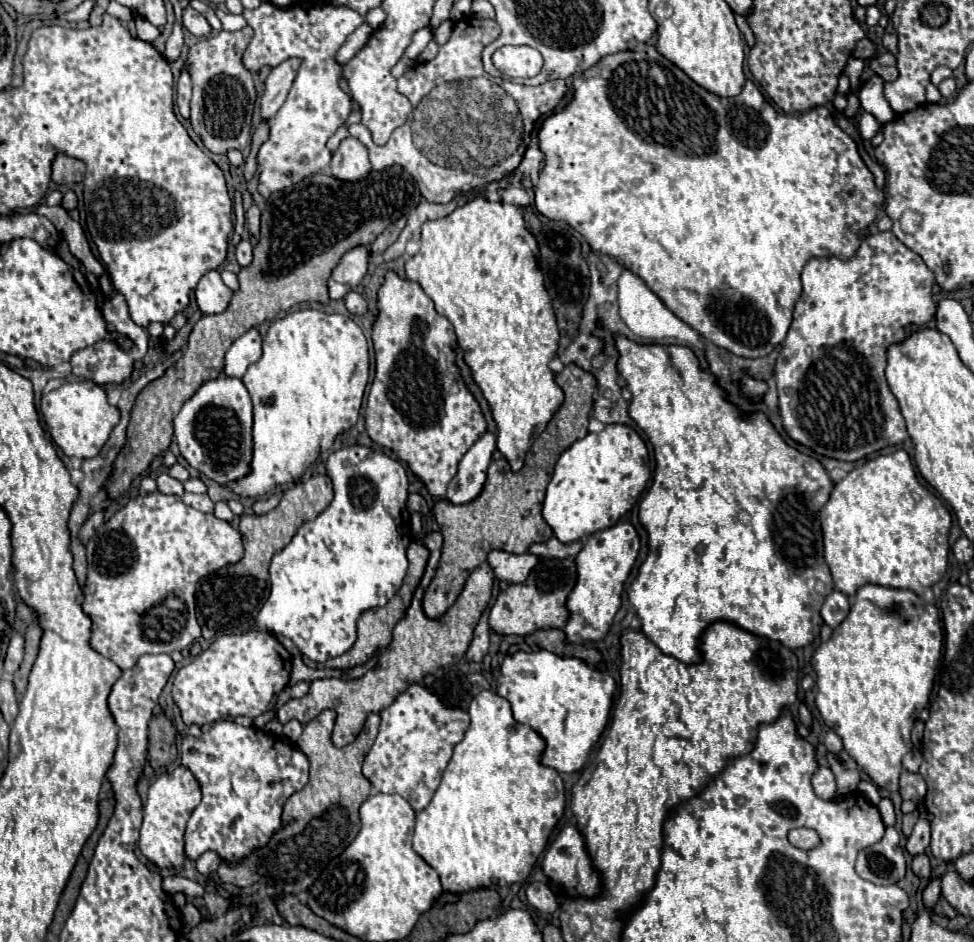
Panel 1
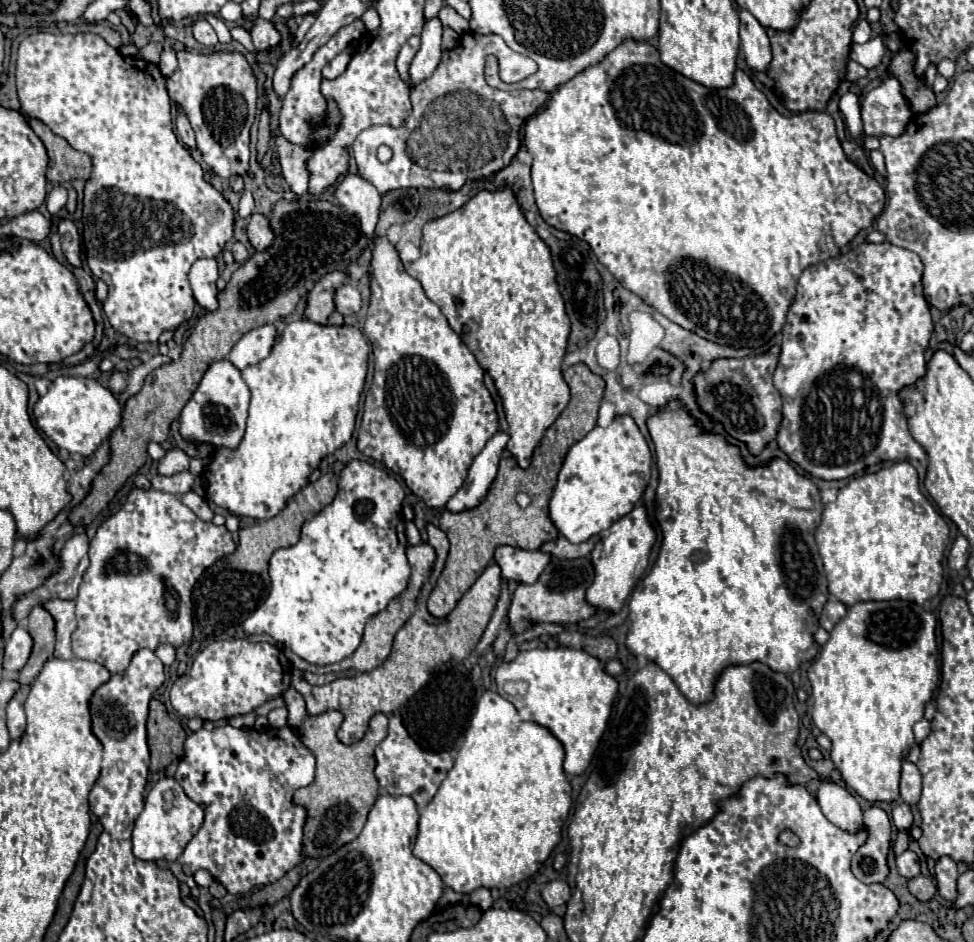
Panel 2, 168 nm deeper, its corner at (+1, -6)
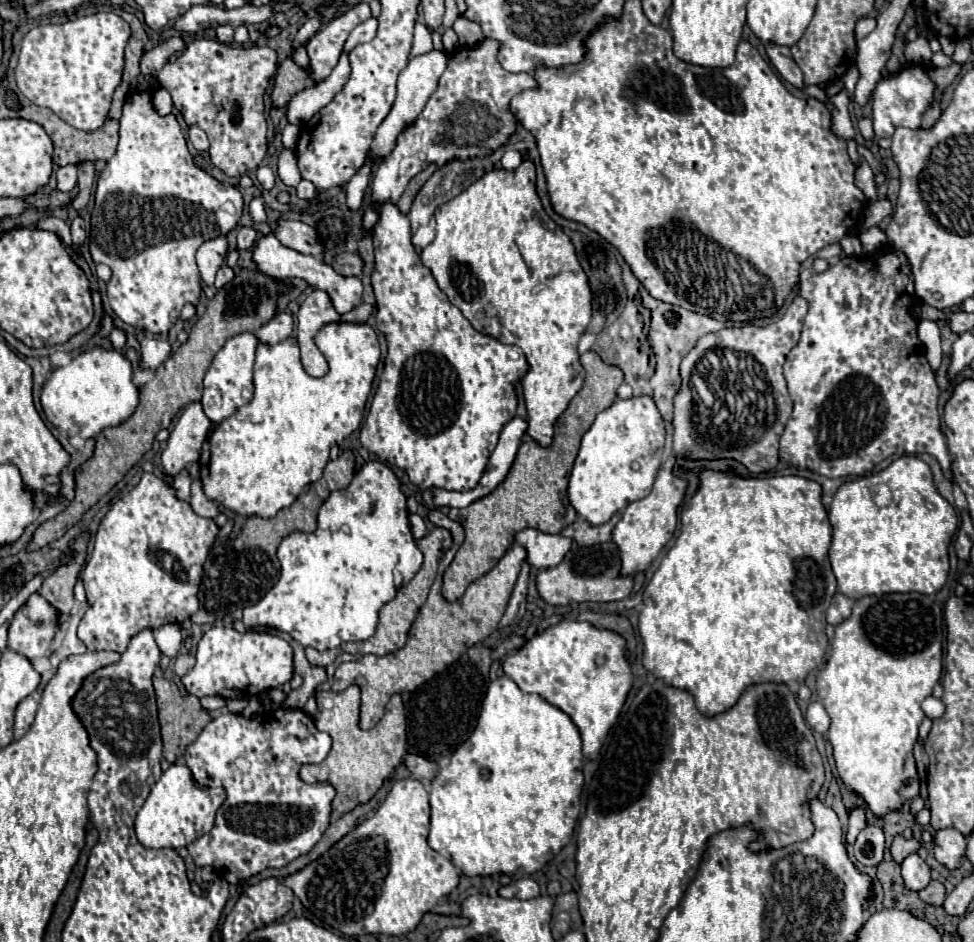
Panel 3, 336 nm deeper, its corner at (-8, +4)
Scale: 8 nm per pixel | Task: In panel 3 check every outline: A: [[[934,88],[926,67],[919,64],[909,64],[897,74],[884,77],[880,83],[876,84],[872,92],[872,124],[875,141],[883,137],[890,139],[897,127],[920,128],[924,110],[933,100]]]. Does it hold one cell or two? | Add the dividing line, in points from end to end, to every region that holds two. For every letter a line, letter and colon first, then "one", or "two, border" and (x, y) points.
A: one

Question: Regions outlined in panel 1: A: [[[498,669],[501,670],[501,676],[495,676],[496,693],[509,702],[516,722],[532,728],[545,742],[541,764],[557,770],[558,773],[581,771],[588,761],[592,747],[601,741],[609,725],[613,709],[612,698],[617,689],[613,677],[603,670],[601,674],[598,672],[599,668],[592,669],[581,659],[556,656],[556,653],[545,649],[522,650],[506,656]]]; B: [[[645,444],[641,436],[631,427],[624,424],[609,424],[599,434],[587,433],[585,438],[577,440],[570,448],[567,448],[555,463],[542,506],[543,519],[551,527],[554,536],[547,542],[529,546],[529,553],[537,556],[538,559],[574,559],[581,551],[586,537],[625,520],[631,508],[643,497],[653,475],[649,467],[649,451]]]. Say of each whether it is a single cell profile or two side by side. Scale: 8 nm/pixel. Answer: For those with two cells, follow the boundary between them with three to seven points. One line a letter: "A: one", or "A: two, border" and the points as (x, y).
A: one
B: two, border (554, 536), (563, 543), (575, 540), (582, 541)

